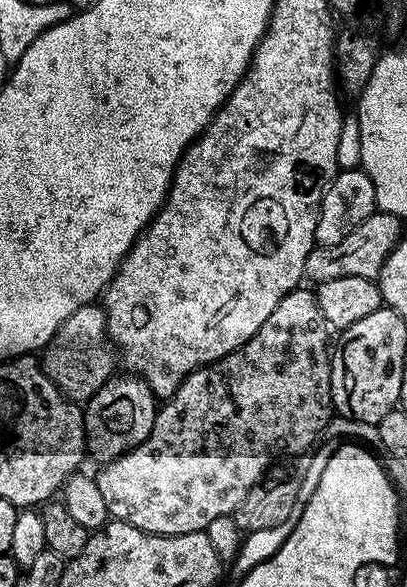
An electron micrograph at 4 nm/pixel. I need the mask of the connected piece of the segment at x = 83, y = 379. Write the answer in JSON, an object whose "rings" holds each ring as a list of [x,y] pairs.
{"rings":[[[98,303],[81,306],[81,310],[69,314],[65,322],[53,334],[53,338],[42,349],[41,363],[47,377],[69,400],[86,402],[97,394],[112,379],[111,372],[117,368],[117,356],[107,334],[107,314]]]}

